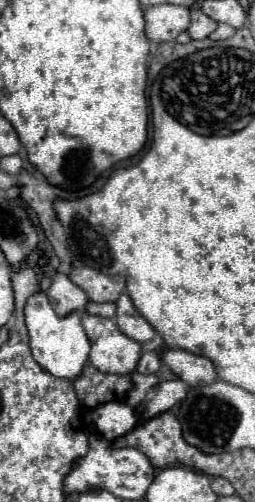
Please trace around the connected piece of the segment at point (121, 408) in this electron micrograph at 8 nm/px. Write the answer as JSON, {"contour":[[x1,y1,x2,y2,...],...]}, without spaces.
{"contour":[[125,402,101,404,93,412,87,412,85,420,93,422,97,426,97,430,101,432,101,436,109,442,113,442,115,438,127,434,129,430,133,430,137,426,137,414]]}

